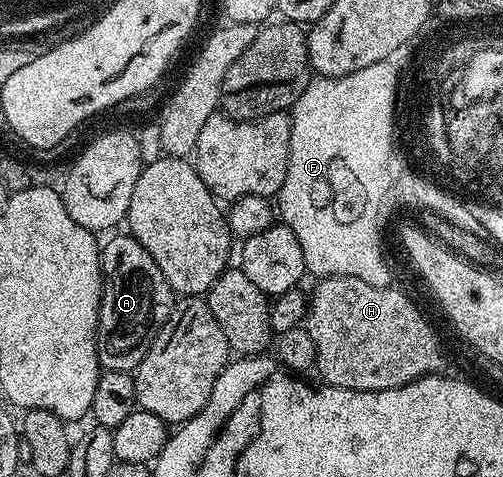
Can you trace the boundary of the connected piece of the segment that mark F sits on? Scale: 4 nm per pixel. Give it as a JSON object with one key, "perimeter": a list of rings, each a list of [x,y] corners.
{"perimeter":[[[390,66],[370,67],[362,73],[310,78],[307,89],[291,108],[291,145],[287,177],[275,196],[275,207],[284,226],[299,237],[303,261],[310,276],[359,277],[367,285],[390,286],[389,263],[378,240],[379,219],[385,197],[379,193],[379,117],[389,117],[395,74]]]}

